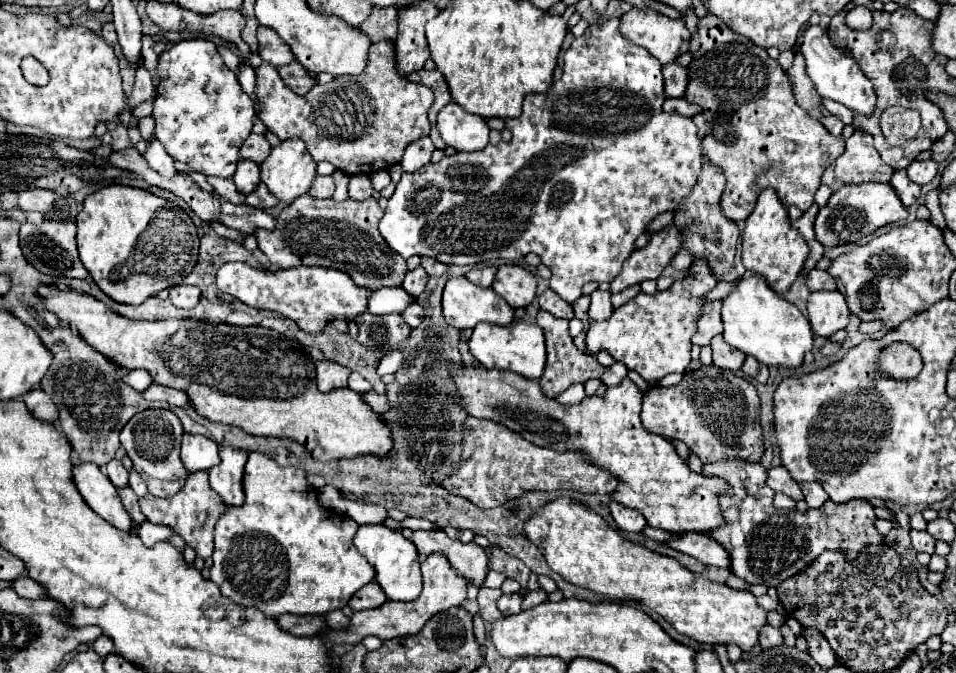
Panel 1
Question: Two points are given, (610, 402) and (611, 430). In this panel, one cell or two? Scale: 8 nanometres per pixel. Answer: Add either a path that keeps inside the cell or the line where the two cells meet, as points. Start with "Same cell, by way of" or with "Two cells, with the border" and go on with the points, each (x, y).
Same cell, by way of (610, 416)

